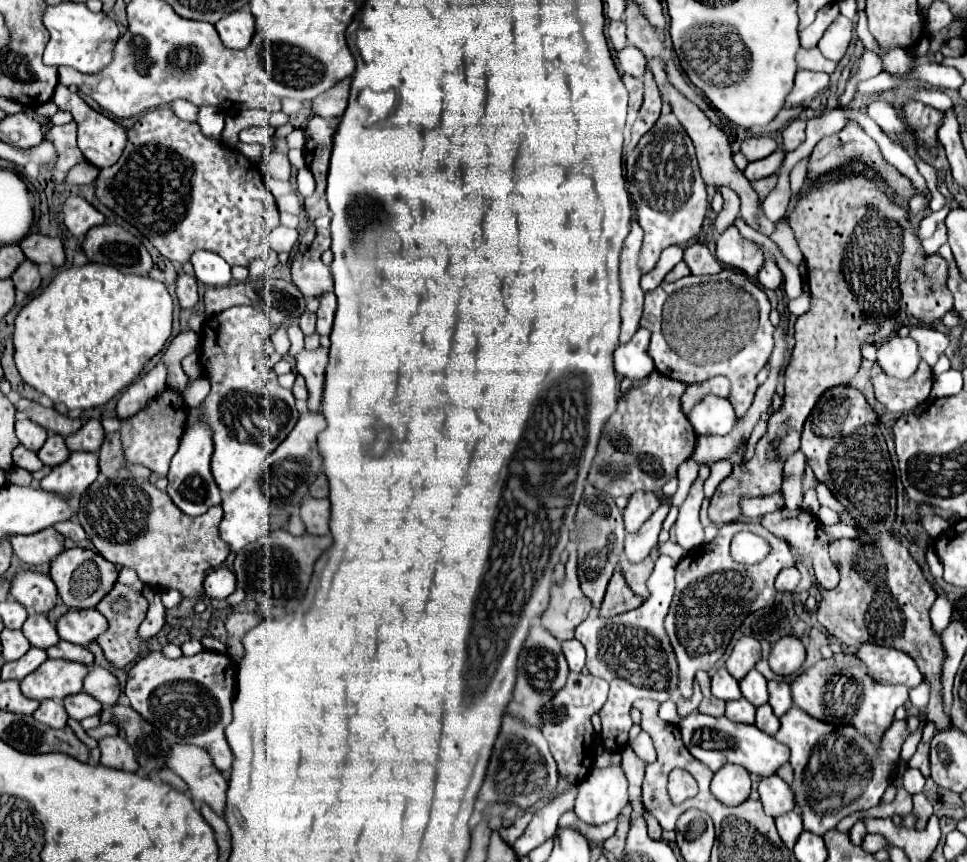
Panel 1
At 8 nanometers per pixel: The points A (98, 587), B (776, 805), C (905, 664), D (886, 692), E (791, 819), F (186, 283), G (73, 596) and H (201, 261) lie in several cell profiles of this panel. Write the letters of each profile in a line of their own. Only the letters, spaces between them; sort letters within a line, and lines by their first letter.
A G
B
C
D
E
F
H

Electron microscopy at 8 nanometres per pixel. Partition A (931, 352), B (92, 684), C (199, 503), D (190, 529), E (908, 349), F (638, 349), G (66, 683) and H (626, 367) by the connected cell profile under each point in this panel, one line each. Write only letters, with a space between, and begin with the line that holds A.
A
B
C
D
E
F H
G

